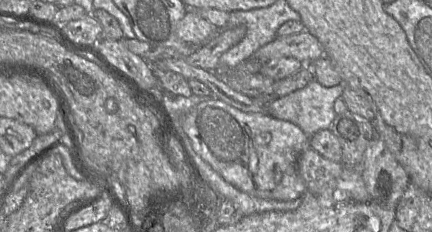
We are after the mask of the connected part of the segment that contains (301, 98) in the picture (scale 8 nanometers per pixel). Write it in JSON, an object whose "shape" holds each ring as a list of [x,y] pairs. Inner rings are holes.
{"shape":[[[314,79],[302,89],[272,99],[266,112],[297,125],[310,138],[320,130],[330,129],[337,115],[334,102],[342,96],[344,86],[325,87]]]}

